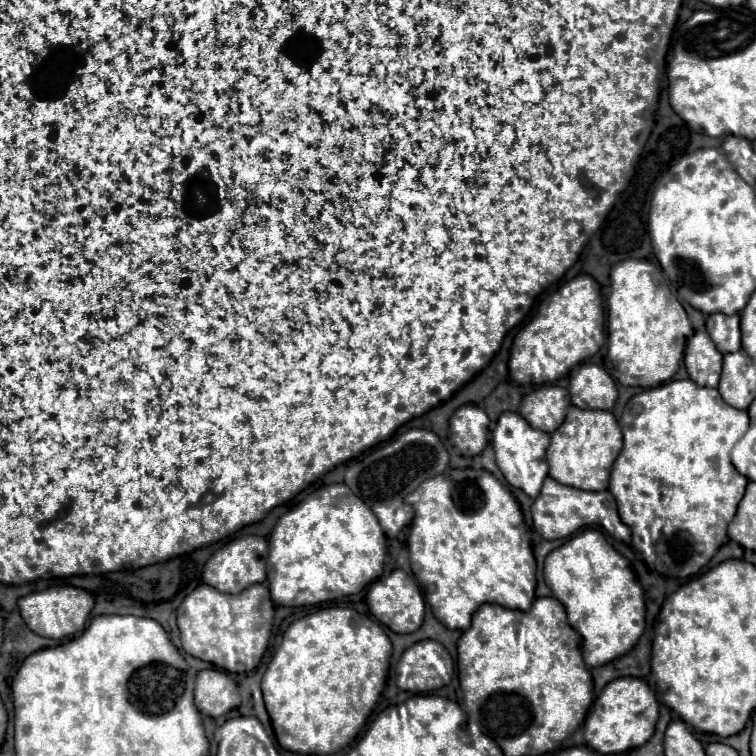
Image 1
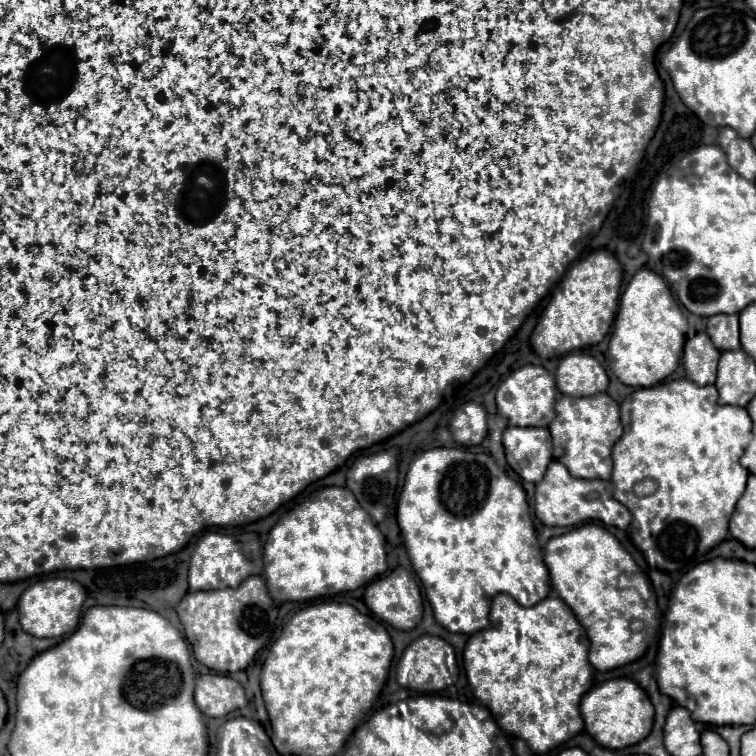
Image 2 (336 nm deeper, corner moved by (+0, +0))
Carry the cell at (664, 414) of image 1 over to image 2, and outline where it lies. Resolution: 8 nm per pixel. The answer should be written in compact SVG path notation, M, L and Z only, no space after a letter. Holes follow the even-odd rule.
M681 378L681 380L671 380L671 382L663 382L663 384L657 384L653 388L639 388L635 390L631 396L627 396L621 404L621 422L623 422L623 436L615 442L615 446L612 448L611 458L613 459L613 471L611 475L611 482L615 486L615 492L613 492L613 498L619 500L623 506L627 506L632 515L632 523L630 525L630 537L635 546L641 551L644 558L648 562L650 568L669 570L669 572L675 572L679 568L691 568L691 562L693 560L699 560L703 558L711 548L715 548L719 542L723 542L727 536L729 536L729 518L735 510L735 504L737 500L741 498L741 494L745 492L745 482L749 478L749 472L745 472L745 468L739 464L739 458L743 456L749 440L753 438L753 432L751 432L751 418L747 414L745 408L739 408L739 406L729 406L729 404L719 404L719 392L715 386L697 386L693 384L691 380L687 378ZM645 478L653 478L657 480L657 492L651 494L649 498L639 498L633 494L633 484L639 482L639 480L645 480Z

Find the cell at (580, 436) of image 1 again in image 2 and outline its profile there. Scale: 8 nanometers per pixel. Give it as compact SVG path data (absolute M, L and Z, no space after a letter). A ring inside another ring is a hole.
M561 396L557 400L557 418L549 424L553 438L553 458L569 470L575 478L611 478L611 448L621 438L623 426L619 422L619 404L607 396L571 398Z

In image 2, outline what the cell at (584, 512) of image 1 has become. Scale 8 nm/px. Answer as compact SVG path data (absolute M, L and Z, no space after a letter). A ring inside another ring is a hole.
M553 460L545 472L545 478L535 490L535 516L545 526L577 526L585 520L597 520L605 526L617 526L627 530L631 524L629 510L613 498L613 486L607 480L581 480L573 478L567 468Z

